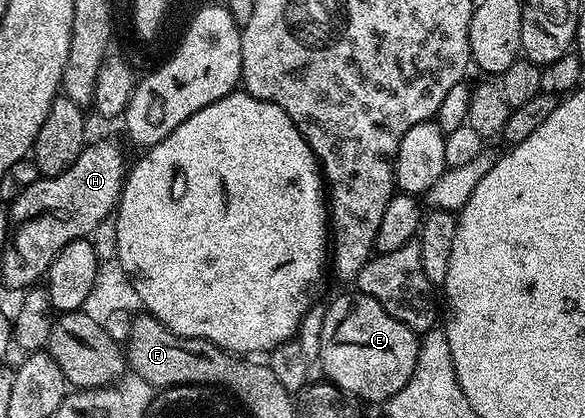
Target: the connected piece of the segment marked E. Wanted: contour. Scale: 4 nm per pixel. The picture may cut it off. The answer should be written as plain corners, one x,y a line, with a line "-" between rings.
359,291
344,293
336,297
328,305
324,318
320,321
320,365
331,384
337,385
353,398
364,401
387,402
410,379
414,367
418,363
420,337
415,329
406,327
406,323
398,323
394,315
390,315
370,295

